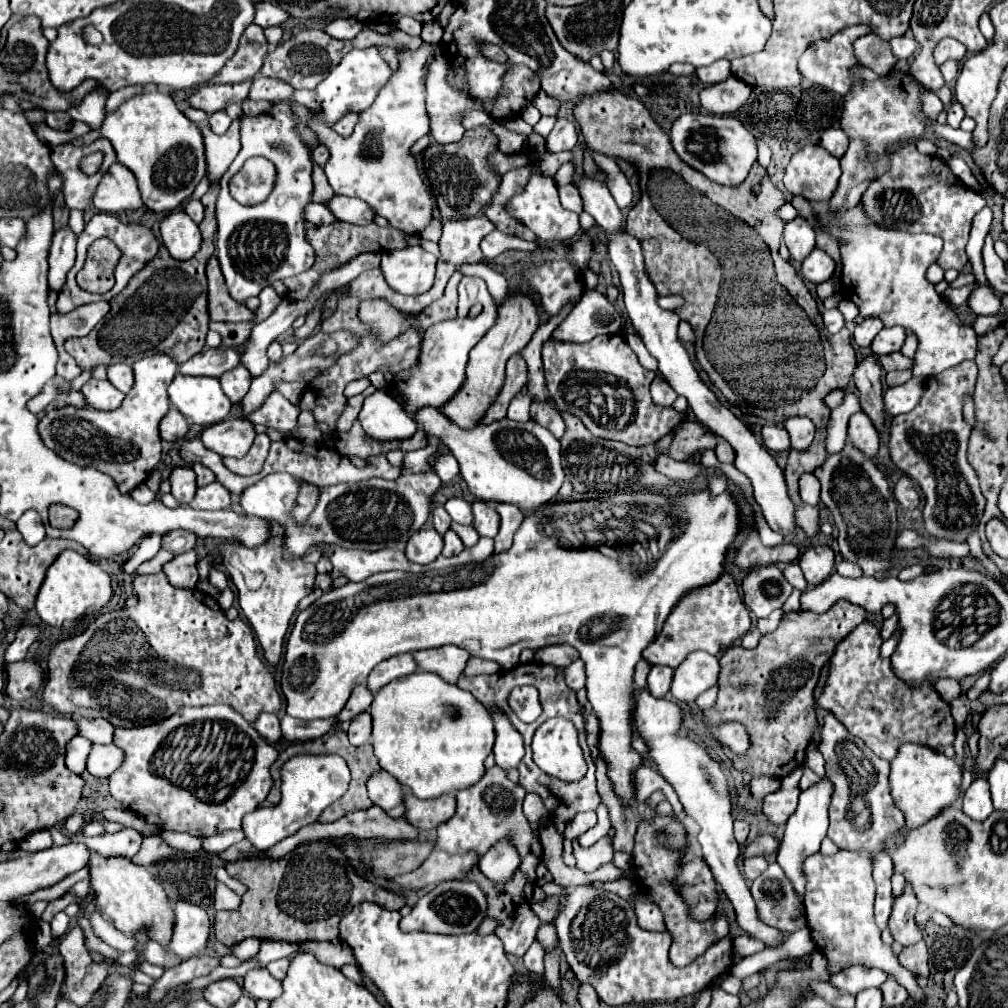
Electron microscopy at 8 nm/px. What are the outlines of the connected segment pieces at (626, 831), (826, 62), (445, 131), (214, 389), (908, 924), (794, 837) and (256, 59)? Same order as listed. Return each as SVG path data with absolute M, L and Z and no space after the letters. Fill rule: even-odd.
M597 756L595 760L597 764L597 788L601 794L601 800L607 804L609 808L609 816L611 816L611 824L615 828L615 836L613 836L613 848L619 852L633 852L633 838L635 838L635 830L637 830L637 814L631 808L621 808L619 798L613 794L611 790L611 782L607 778L607 766L601 760L601 756Z
M861 24L861 26L847 26L841 32L833 34L829 40L815 40L805 50L805 54L799 58L799 66L797 68L799 68L801 76L811 80L811 82L815 82L815 84L819 84L819 86L823 86L823 88L829 88L829 90L833 90L833 92L837 92L841 96L847 94L851 84L857 82L849 74L849 66L855 64L855 60L853 60L853 42L859 36L865 36L865 34L871 34L871 30L865 24Z
M437 56L431 62L427 76L427 112L431 118L431 136L440 144L458 142L465 133L460 124L461 116L468 109L481 106L479 102L447 86L447 68L449 60L445 56Z
M177 374L169 384L169 400L191 424L201 426L221 422L231 410L217 378Z
M905 882L901 896L897 896L893 902L893 912L889 918L891 934L895 942L903 946L911 946L923 938L921 928L915 922L917 906L919 906L919 900L917 896L913 896L913 888L909 888L909 882Z
M825 774L825 776L821 776L821 780L817 784L813 784L805 792L801 792L799 806L787 820L787 830L785 830L783 842L779 846L779 852L777 852L777 862L785 870L789 880L793 882L799 896L803 896L803 892L805 892L805 878L803 878L803 872L801 872L803 860L807 856L819 852L821 840L827 836L827 826L829 826L827 816L829 816L829 800L831 800L831 796L833 796L833 784L829 782L829 778Z
M249 24L241 36L239 48L235 56L225 64L223 72L215 78L215 84L235 84L235 82L247 82L255 78L261 70L263 56L267 54L269 44L265 40L263 28L257 24Z

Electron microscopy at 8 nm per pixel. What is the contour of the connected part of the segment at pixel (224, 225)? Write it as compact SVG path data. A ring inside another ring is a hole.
M245 100L241 116L241 150L221 178L221 192L217 198L215 254L219 258L227 290L239 304L243 304L247 298L259 296L265 286L271 286L279 278L289 278L291 274L309 270L315 262L315 254L311 244L305 240L303 226L303 208L309 204L313 192L313 164L309 158L309 148L295 132L299 122L291 120L291 116L293 110L287 102ZM253 156L263 156L277 162L277 180L265 202L243 206L229 196L229 178L231 170L239 170L243 162Z

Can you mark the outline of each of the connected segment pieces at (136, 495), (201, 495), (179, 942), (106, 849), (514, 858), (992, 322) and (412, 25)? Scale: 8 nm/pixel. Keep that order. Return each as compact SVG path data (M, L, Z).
M145 482L143 484L140 484L137 488L135 488L133 491L131 491L131 496L134 500L141 504L147 504L151 501L153 501L157 494L159 493L159 490L157 491L151 491Z
M213 482L205 488L199 488L189 506L195 510L223 510L231 506L231 494L219 482Z
M177 900L173 912L175 912L175 922L169 950L183 960L201 954L205 950L207 936L211 932L211 922L207 912L201 906L187 900Z
M125 828L113 834L103 834L103 836L93 836L93 838L85 838L83 840L91 850L101 852L103 856L125 856L125 858L133 858L143 842L143 834L139 834L133 828Z
M511 836L501 838L479 860L479 870L489 880L493 880L493 884L497 884L497 886L505 884L505 880L509 880L509 876L513 876L517 866L519 866L519 852L517 852L517 846L513 844Z
M977 316L975 320L973 320L973 330L975 330L977 335L985 334L987 330L991 330L991 328L995 328L999 324L999 318L993 318L993 316Z
M401 18L401 20L397 20L395 28L401 30L401 32L405 32L405 34L419 36L419 32L421 32L421 22L417 22L417 20L413 20L413 18Z

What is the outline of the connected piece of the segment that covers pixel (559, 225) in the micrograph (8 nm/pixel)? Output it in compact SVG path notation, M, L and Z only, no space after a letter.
M537 174L531 176L525 192L515 196L507 204L507 210L513 218L521 220L525 226L529 226L535 232L537 238L543 238L545 242L567 240L567 238L577 236L577 232L579 232L579 216L561 206L559 194L557 194L557 184L553 178L545 178L545 176L537 176Z

